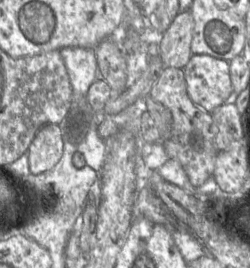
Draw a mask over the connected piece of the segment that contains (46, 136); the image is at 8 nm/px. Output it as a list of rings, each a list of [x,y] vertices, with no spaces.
[[[44,125],[27,151],[31,172],[38,175],[53,169],[61,160],[63,152],[64,141],[59,125]]]

